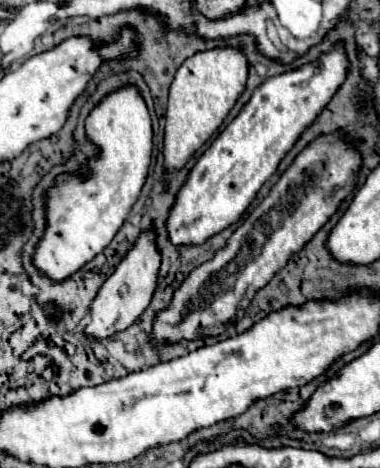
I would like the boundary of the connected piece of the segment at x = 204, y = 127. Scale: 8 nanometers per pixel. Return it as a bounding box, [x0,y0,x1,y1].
[164,49,248,171]

